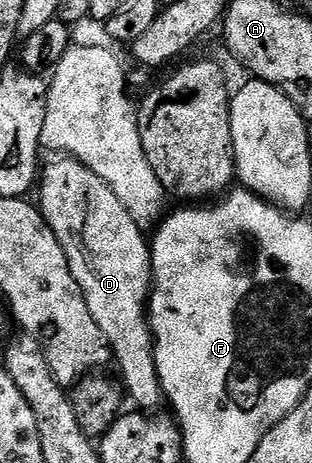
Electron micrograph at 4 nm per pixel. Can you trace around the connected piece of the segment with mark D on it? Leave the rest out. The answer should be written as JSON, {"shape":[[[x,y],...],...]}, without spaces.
{"shape":[[[55,158],[51,165],[44,167],[41,172],[41,183],[38,185],[39,200],[38,207],[41,209],[47,224],[53,230],[53,234],[57,234],[57,242],[61,242],[61,246],[65,250],[65,258],[69,262],[69,270],[73,270],[73,278],[77,278],[77,286],[81,286],[81,290],[85,294],[85,302],[89,306],[89,314],[93,314],[93,322],[97,322],[97,326],[101,326],[101,334],[107,340],[107,347],[111,349],[111,355],[114,363],[119,363],[118,379],[123,385],[123,391],[126,399],[131,400],[136,409],[148,410],[147,408],[155,408],[160,403],[164,403],[165,397],[163,387],[159,385],[159,375],[157,374],[157,366],[155,365],[155,350],[153,347],[153,337],[151,334],[151,324],[147,321],[147,306],[149,297],[153,291],[153,277],[151,274],[151,246],[148,237],[145,235],[144,229],[137,226],[137,222],[129,214],[129,210],[125,210],[125,206],[121,206],[121,198],[117,198],[117,194],[113,194],[113,190],[109,190],[109,186],[101,178],[97,178],[97,174],[93,174],[93,170],[89,170],[89,166],[82,164],[80,160],[74,158]]]}

